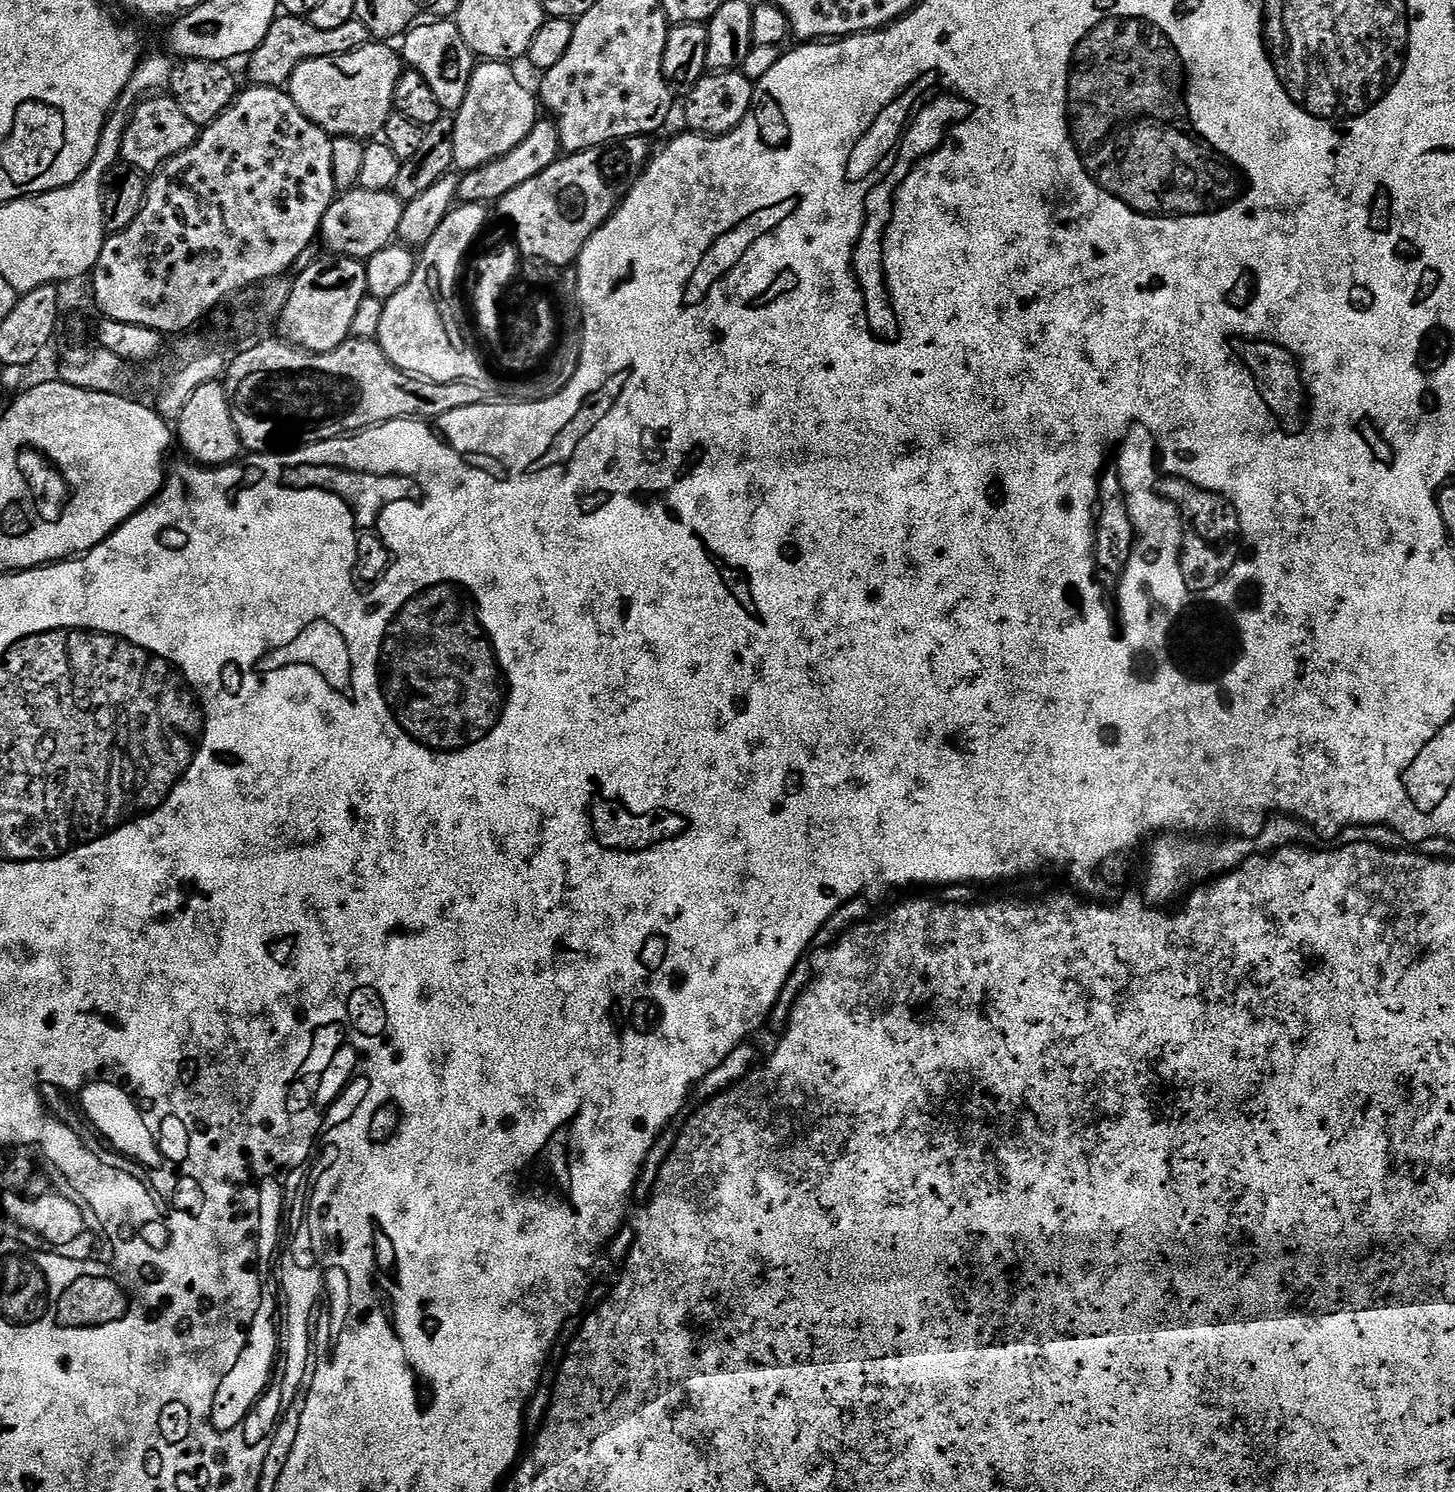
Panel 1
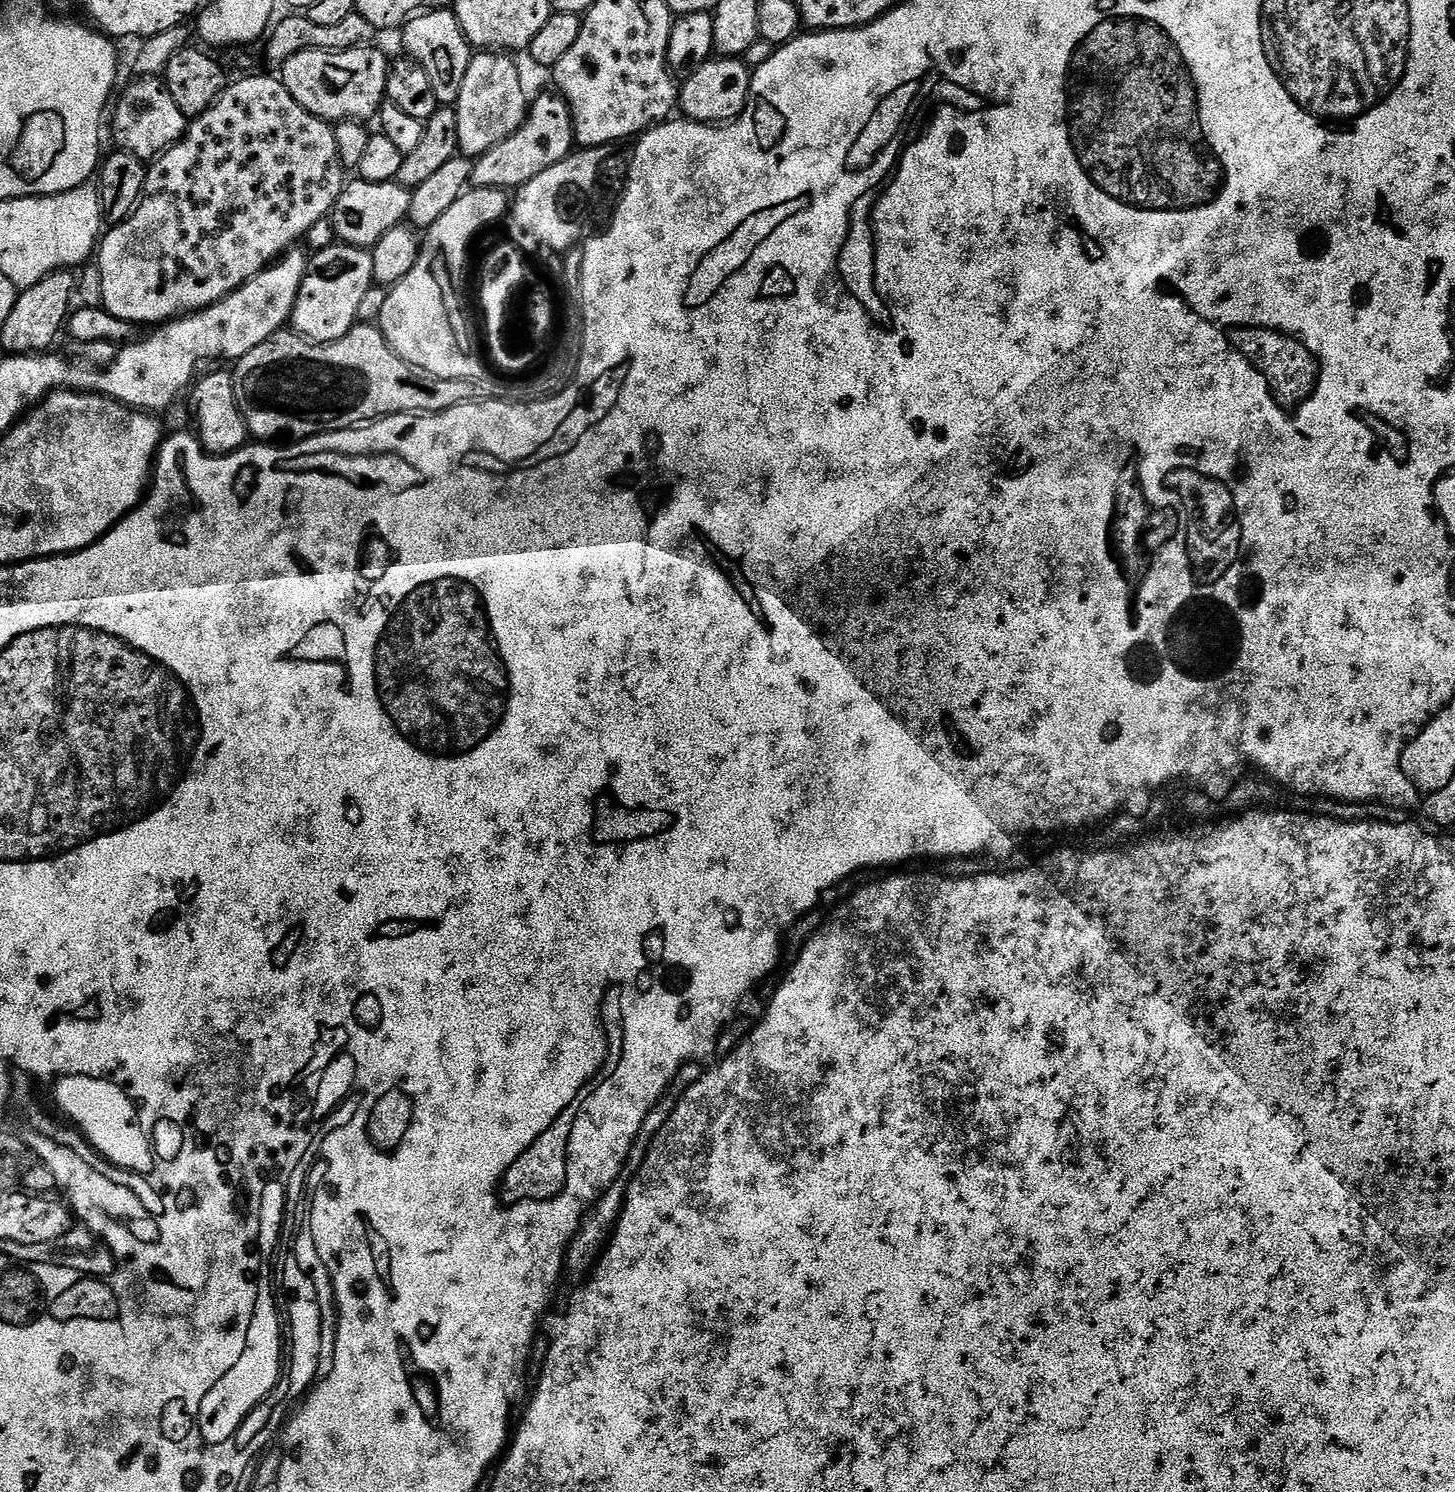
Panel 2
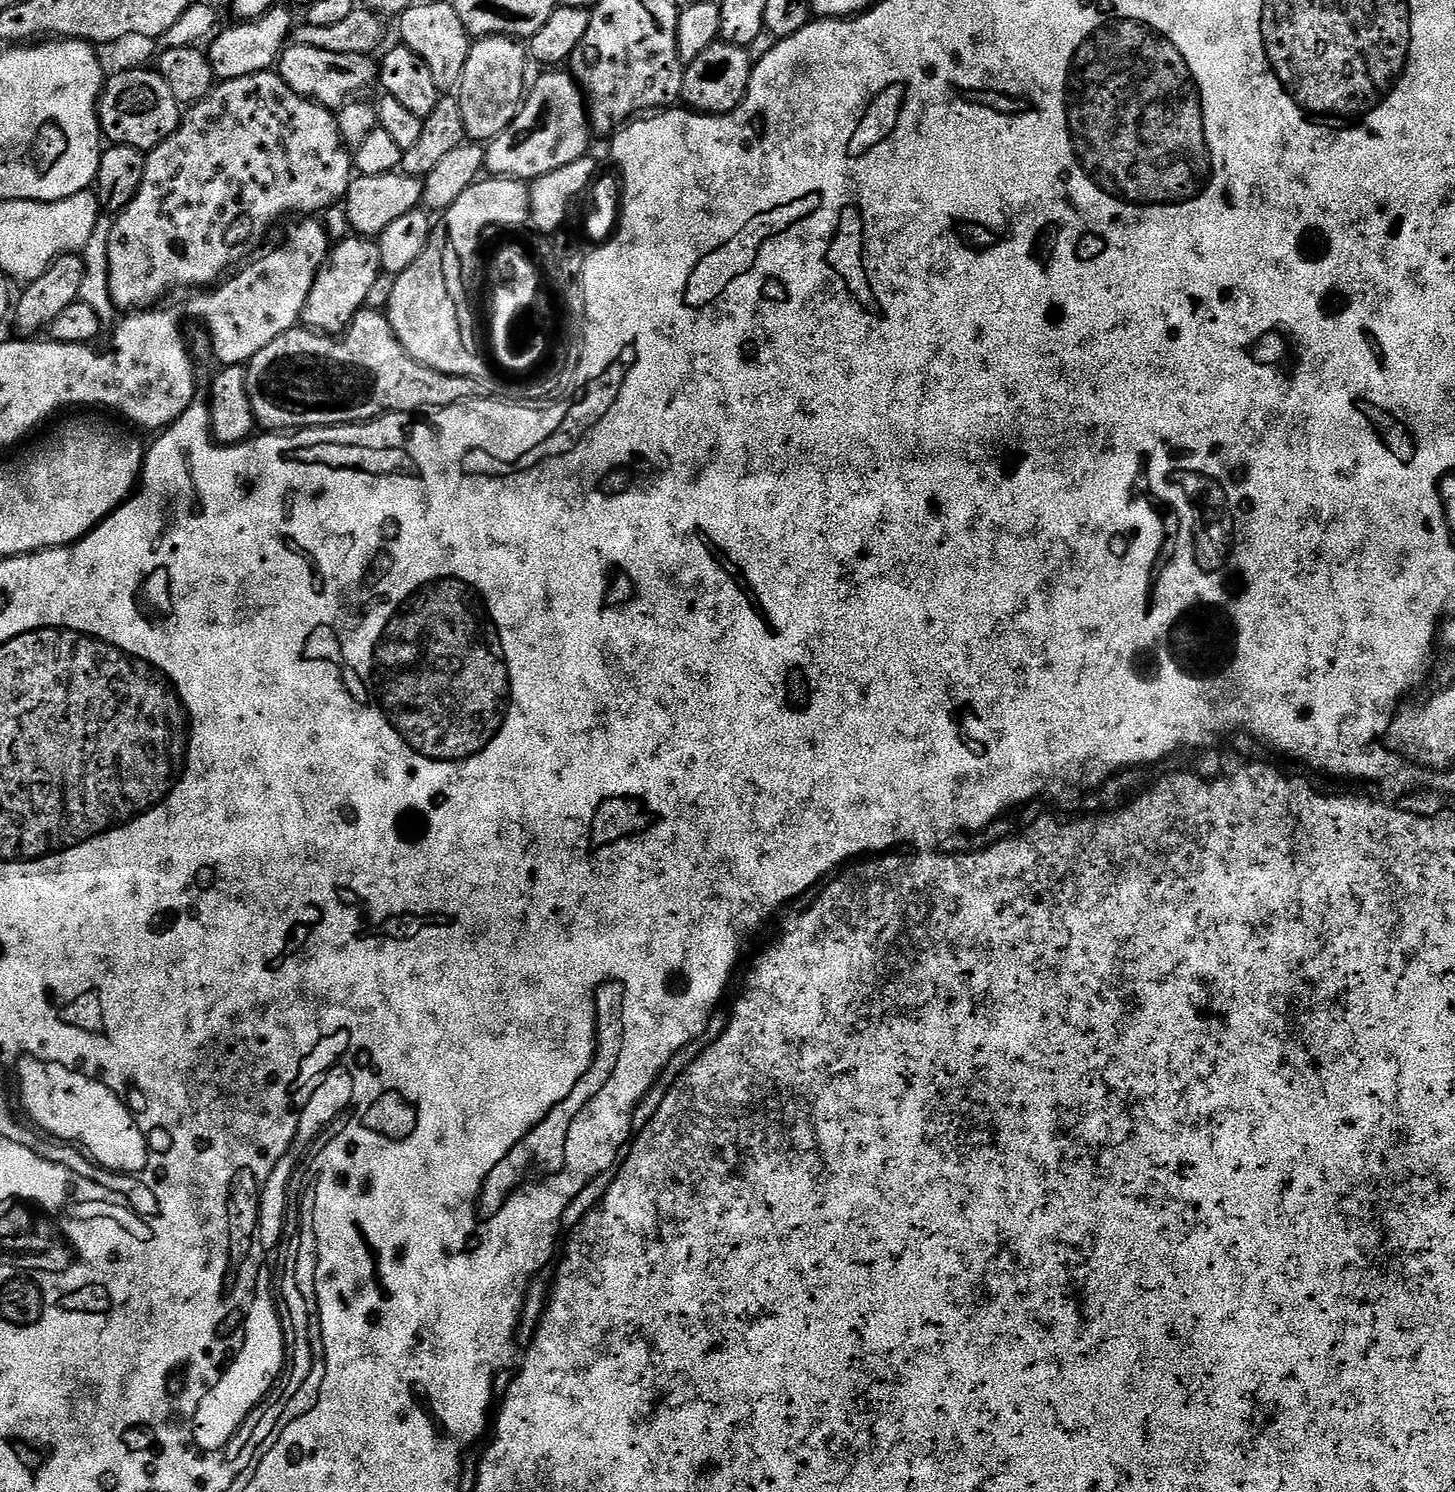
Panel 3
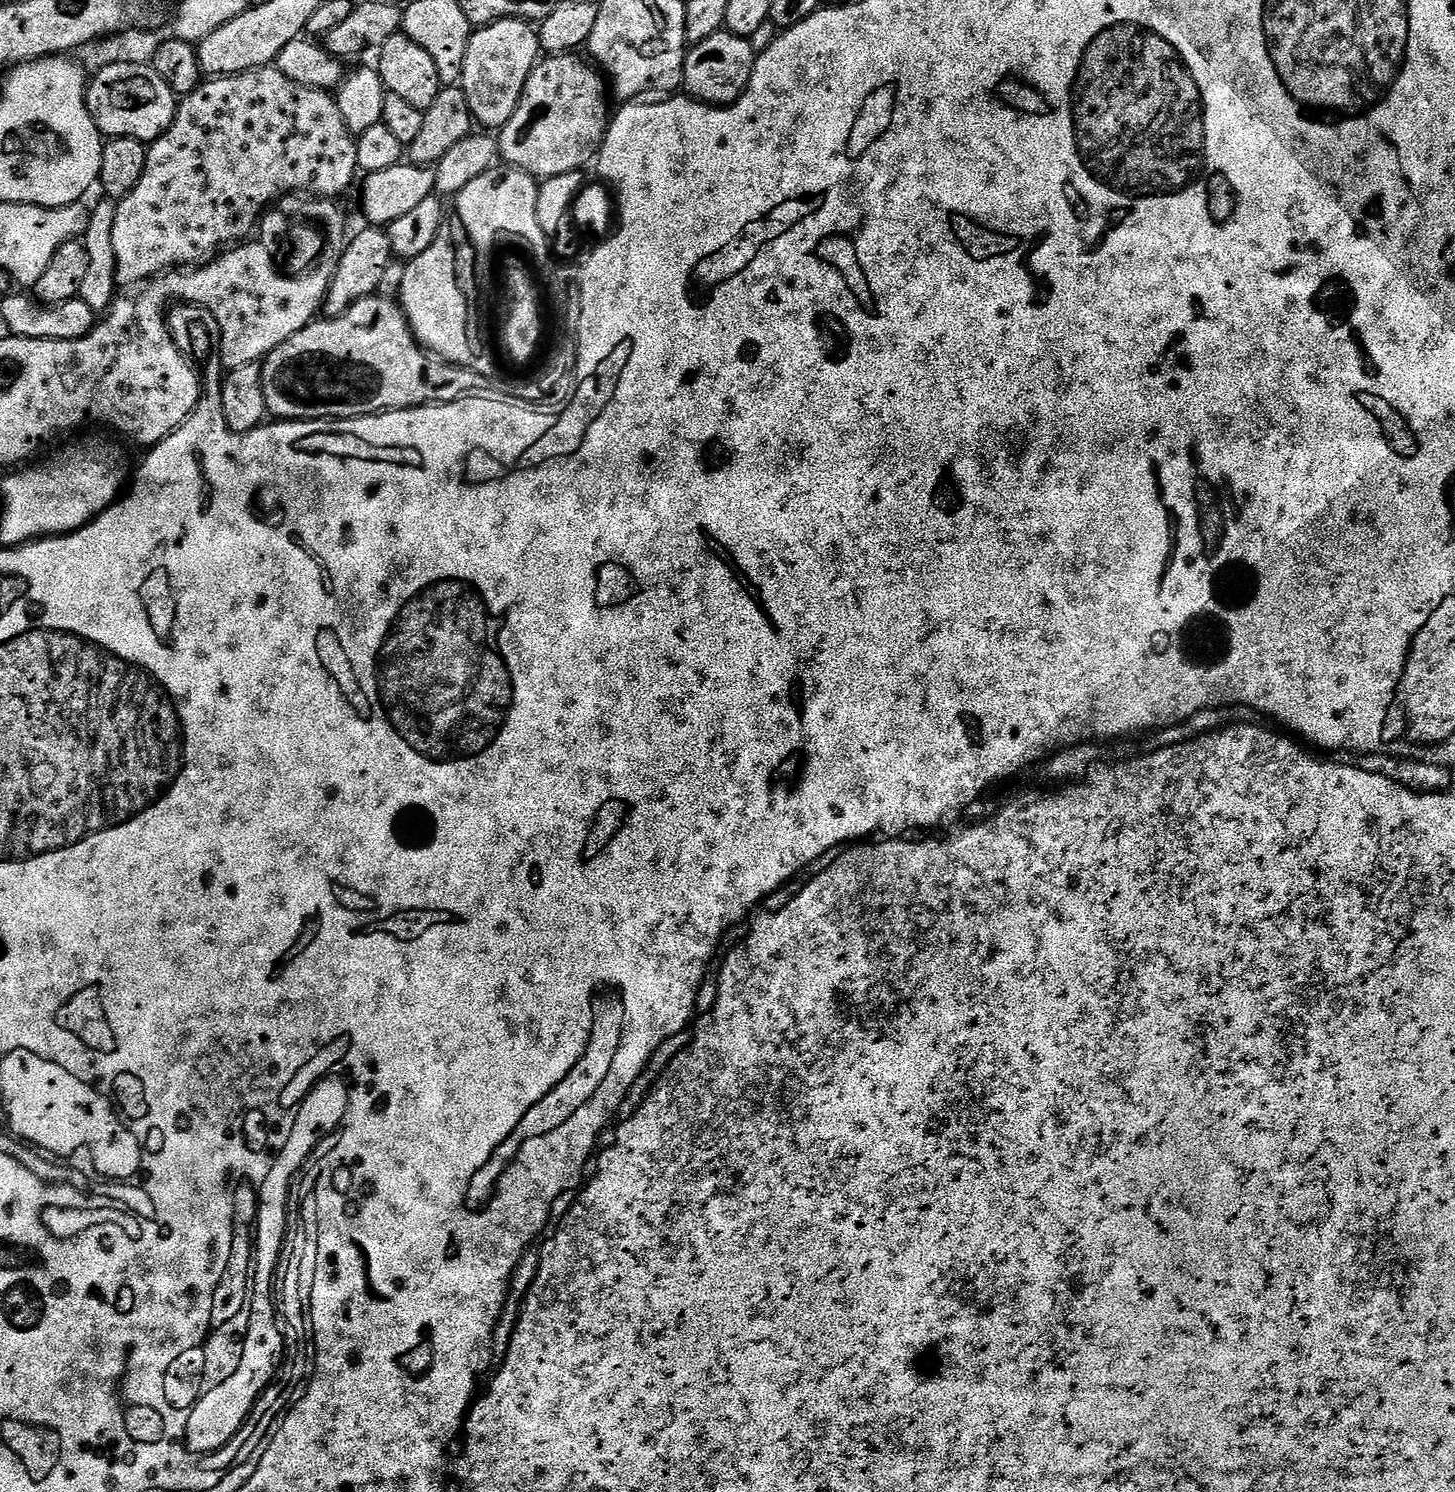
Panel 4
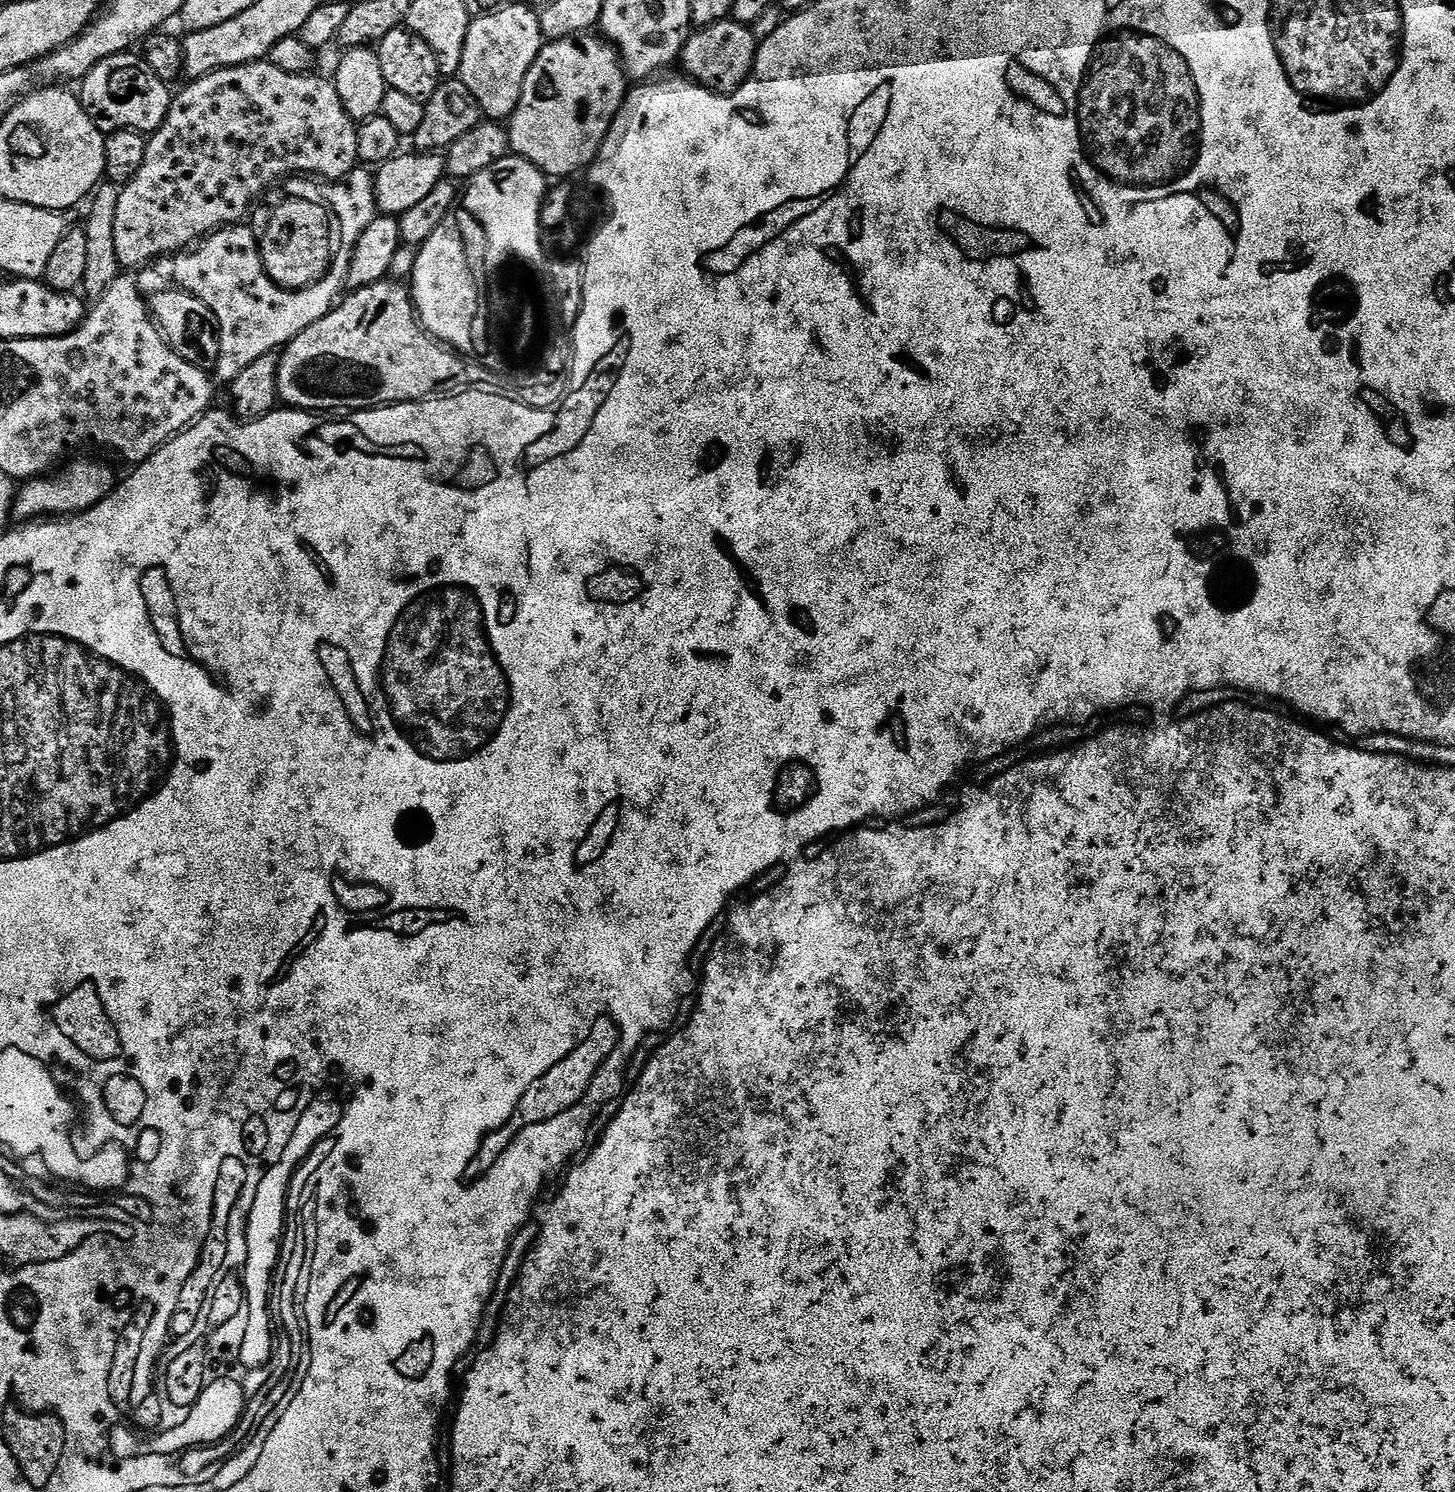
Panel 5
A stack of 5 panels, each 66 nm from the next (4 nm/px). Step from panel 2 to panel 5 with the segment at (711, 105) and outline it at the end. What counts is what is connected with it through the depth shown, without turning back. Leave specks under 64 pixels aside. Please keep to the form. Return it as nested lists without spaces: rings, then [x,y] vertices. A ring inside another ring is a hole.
[[[719,20],[716,24],[711,24],[705,28],[696,28],[692,35],[688,37],[686,46],[680,51],[678,61],[679,67],[684,67],[683,75],[687,79],[701,84],[704,88],[709,88],[712,92],[721,94],[731,94],[736,92],[745,84],[748,77],[752,75],[752,69],[756,66],[756,49],[758,47],[758,37],[747,24],[739,24],[737,20]]]

